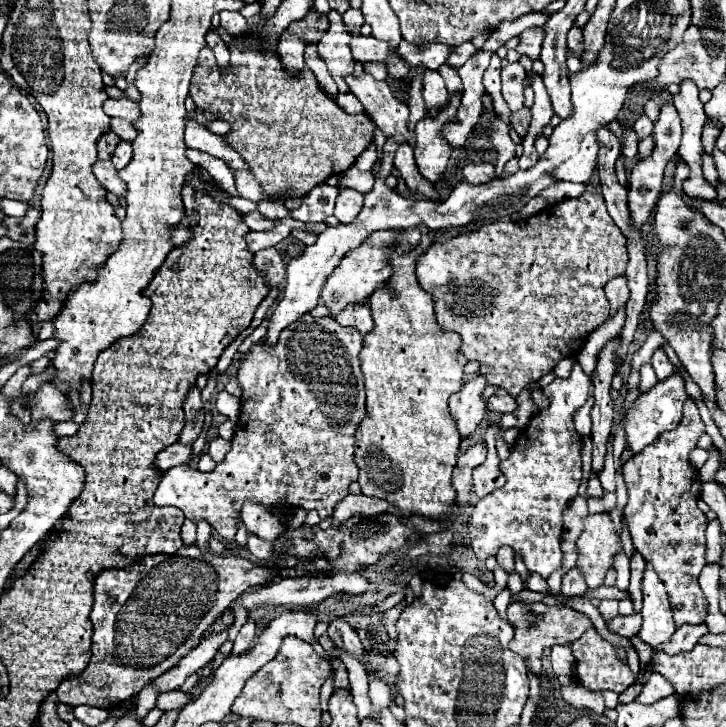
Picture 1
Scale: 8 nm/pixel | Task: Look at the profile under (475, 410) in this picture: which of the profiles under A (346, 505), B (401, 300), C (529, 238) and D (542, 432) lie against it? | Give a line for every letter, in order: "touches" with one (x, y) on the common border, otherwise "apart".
A: apart
B: touches (451, 412)
C: touches (485, 377)
D: apart

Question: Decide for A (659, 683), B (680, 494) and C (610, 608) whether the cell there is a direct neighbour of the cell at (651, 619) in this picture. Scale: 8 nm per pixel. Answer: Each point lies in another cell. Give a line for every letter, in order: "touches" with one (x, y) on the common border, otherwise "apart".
A: apart
B: touches (666, 592)
C: apart

